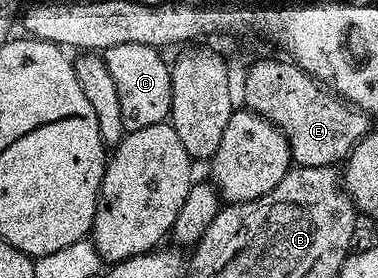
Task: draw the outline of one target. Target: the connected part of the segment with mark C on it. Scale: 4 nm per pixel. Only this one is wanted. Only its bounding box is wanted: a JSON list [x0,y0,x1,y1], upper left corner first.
[104,45,172,133]

